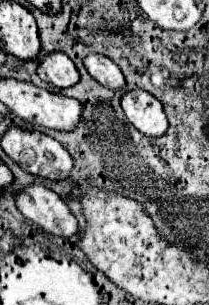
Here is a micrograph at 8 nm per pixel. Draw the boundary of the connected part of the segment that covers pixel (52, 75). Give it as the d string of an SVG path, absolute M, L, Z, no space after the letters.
M51 52L47 54L39 68L37 68L37 74L41 76L41 80L57 90L63 90L63 88L71 88L79 82L79 70L77 66L73 64L73 60L63 54L63 52Z

